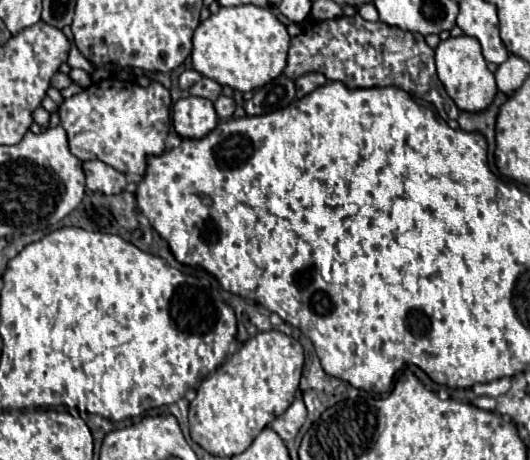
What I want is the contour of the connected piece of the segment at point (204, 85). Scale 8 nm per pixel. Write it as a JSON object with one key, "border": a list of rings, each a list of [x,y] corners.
{"border":[[[202,77],[192,89],[190,89],[190,95],[196,95],[196,97],[204,97],[204,99],[210,99],[210,101],[216,101],[222,93],[222,85],[208,79],[208,77]]]}

